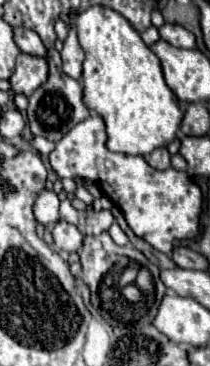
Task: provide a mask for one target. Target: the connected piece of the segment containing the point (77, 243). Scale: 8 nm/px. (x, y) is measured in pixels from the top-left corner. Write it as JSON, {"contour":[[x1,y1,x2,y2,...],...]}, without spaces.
{"contour":[[58,222,54,226,54,244,64,252,78,252,82,248,82,234,76,230,76,226,68,222]]}

